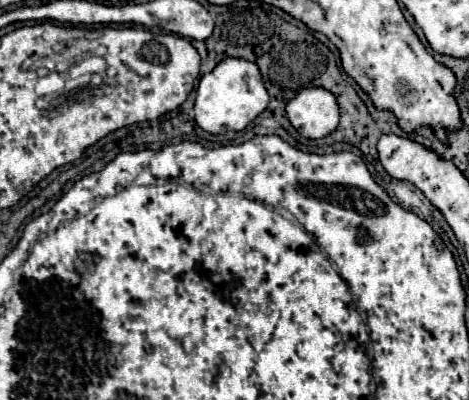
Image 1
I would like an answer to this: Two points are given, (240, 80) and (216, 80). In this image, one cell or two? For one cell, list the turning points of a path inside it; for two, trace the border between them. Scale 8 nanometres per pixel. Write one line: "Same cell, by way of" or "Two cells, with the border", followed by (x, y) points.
Same cell, by way of (227, 76)

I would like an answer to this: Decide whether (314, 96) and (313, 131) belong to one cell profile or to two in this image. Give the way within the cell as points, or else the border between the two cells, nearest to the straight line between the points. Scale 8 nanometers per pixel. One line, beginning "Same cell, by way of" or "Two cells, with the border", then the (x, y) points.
Same cell, by way of (315, 131)

